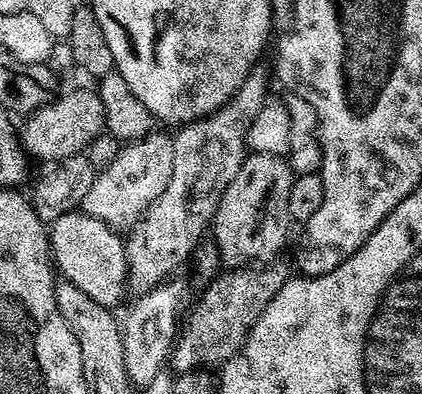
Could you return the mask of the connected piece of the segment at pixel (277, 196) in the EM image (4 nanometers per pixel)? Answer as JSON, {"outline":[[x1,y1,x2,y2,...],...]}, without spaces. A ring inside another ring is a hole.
{"outline":[[248,153,237,176,233,176,229,188,225,188,215,213,213,241,219,250,220,263,224,267,247,268,252,264,267,264,282,255,279,253,287,242,287,229,292,229,293,226,289,216,289,188,292,177,291,163,286,157,277,154]]}

